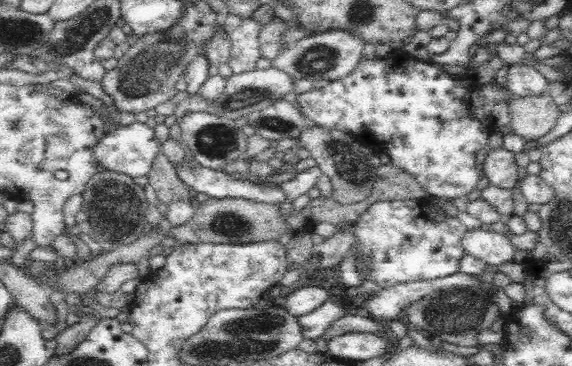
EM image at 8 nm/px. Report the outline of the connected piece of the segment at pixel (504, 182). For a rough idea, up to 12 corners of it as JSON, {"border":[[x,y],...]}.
{"border":[[502,147],[487,154],[483,171],[490,183],[512,189],[518,167]]}

